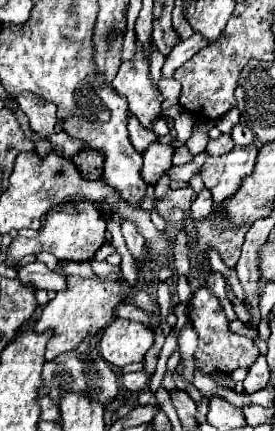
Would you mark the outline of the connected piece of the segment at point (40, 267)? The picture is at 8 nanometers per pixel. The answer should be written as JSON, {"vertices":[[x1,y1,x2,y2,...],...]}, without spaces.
{"vertices":[[32,262,32,264,20,266,18,278,24,284,30,282,36,288,44,288,44,290,52,290,52,292,60,292,60,290,64,290,64,286,68,286,66,276,50,270,44,262]]}

